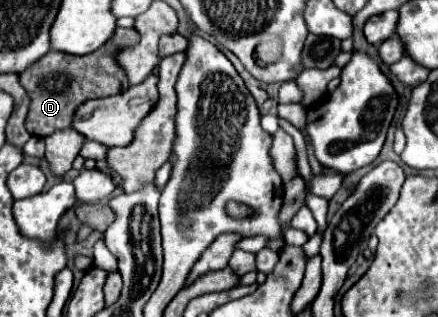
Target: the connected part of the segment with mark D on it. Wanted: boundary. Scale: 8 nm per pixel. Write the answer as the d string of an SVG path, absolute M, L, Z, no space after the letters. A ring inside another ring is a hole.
M116 28L112 34L112 40L104 44L104 48L98 48L96 52L88 56L78 56L78 72L76 72L76 56L66 56L64 52L50 50L46 56L42 56L38 62L28 66L20 74L20 84L30 96L30 110L26 116L26 130L32 136L44 138L50 136L56 130L70 128L74 110L90 98L106 98L120 94L128 88L128 80L124 72L116 64L116 52L122 46L132 46L140 40L138 32L134 28ZM52 70L54 70L54 82L52 82Z

